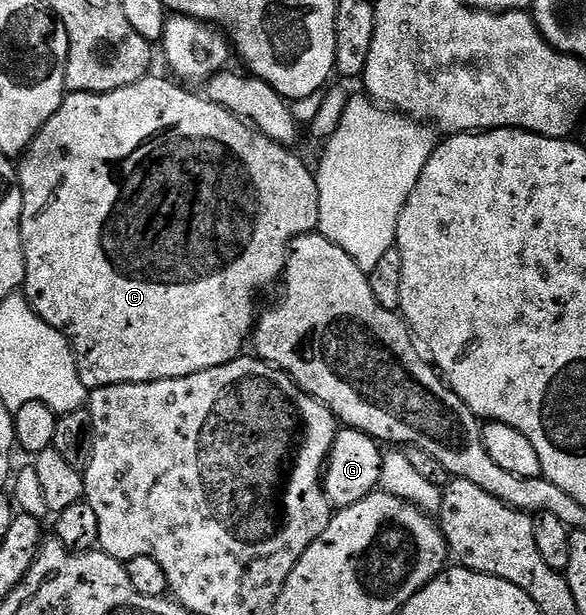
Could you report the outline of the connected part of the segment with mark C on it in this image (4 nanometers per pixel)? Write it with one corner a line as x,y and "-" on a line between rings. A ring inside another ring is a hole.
155,73
148,74
146,79
137,81
128,87
113,89
105,93
93,93
92,91
76,91
68,94
63,100
63,104
45,121
45,125
37,134
35,139
28,145
17,163
19,173
19,184
23,194
23,208
21,209
21,241
23,242
23,252
25,253
25,277
21,288
22,294
27,296
29,305
53,329
57,329
67,340
71,342
71,350
75,352
77,369
81,381
89,389
96,387
108,387
118,383
152,383
153,381
165,381
166,379
176,379
177,377
189,377
193,373
201,373
205,369
213,369
217,365
225,365
229,361
240,358
243,342
248,342
253,331
253,320
256,318
255,298
259,291
273,283
278,284
283,278
283,273
287,265
287,252
291,242
298,235
312,234
319,225
319,194
317,193
316,172
311,171
291,152
290,146
273,141
256,131
250,123
243,122
233,113
229,113
221,105
209,101
202,94
194,95
191,91
186,91
186,86
172,81
170,78
158,79

